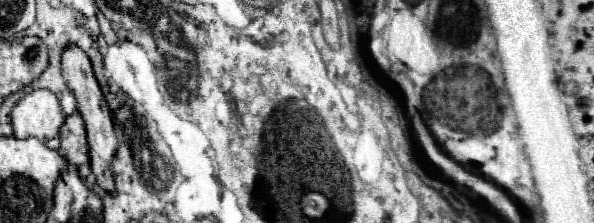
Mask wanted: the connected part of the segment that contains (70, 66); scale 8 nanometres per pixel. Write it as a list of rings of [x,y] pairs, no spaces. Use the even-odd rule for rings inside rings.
[[[69,46],[63,52],[63,60],[61,60],[61,68],[63,68],[63,80],[67,82],[69,90],[75,94],[77,106],[79,106],[79,114],[85,122],[85,130],[87,130],[87,142],[89,142],[89,158],[91,158],[91,170],[97,178],[97,184],[107,190],[109,194],[115,192],[115,184],[113,184],[113,172],[111,172],[111,160],[117,154],[117,136],[113,130],[113,120],[111,120],[111,112],[107,108],[107,102],[103,98],[103,92],[93,76],[91,70],[91,62],[87,58],[87,54],[83,50],[79,50],[77,46]]]

